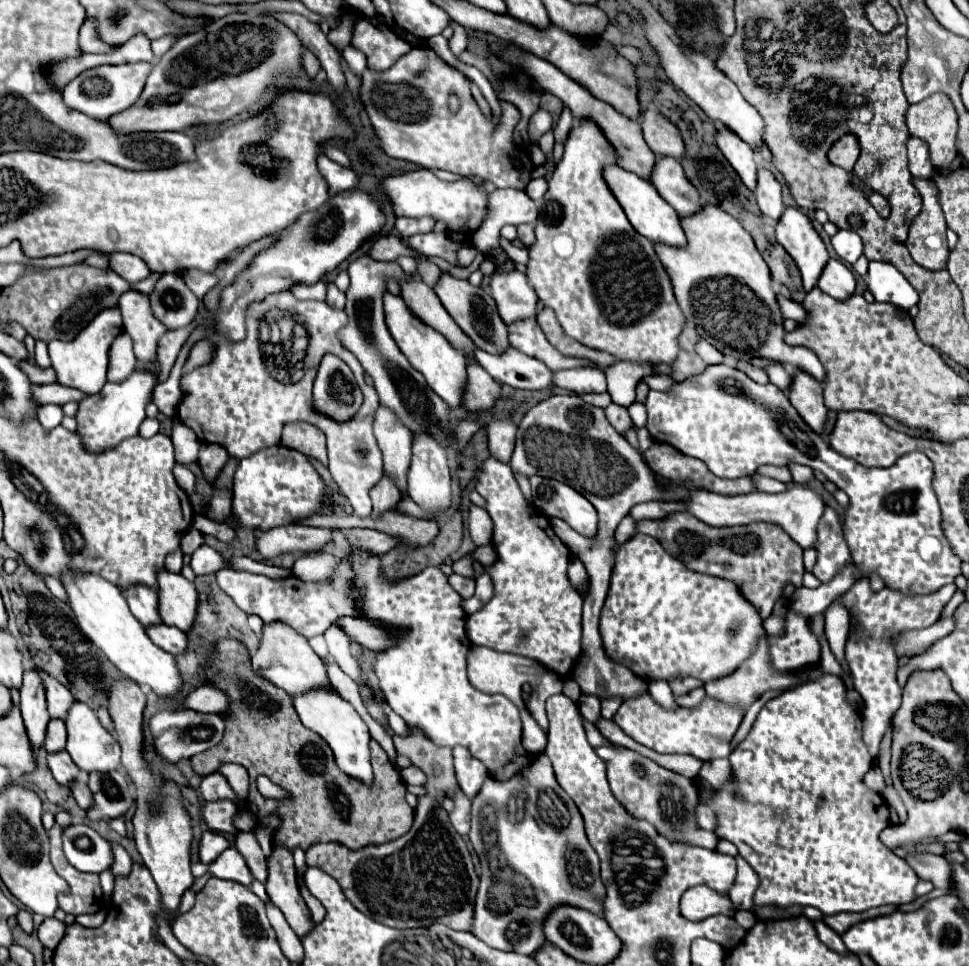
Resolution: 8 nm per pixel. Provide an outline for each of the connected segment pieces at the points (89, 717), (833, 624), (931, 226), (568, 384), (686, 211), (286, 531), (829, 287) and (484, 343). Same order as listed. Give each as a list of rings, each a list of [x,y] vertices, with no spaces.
[[[78,703],[72,705],[72,709],[68,711],[66,717],[66,727],[68,727],[68,743],[66,743],[66,751],[70,753],[72,761],[86,773],[110,773],[120,765],[120,745],[116,743],[116,739],[100,725],[96,713],[92,709],[88,709],[88,705]]]
[[[834,603],[834,605],[830,605],[826,609],[824,617],[826,617],[826,639],[828,639],[828,645],[830,645],[832,653],[834,653],[834,657],[838,659],[838,663],[842,665],[844,673],[852,679],[850,667],[846,663],[846,657],[844,657],[844,645],[846,645],[848,631],[850,631],[850,615],[844,609],[844,605]]]
[[[914,179],[922,195],[922,211],[910,223],[906,247],[918,265],[926,269],[946,269],[950,255],[946,243],[946,221],[938,201],[938,187],[932,181]]]
[[[576,367],[556,373],[556,387],[568,389],[578,395],[586,393],[604,393],[606,375],[600,367]]]
[[[660,159],[652,171],[652,185],[676,209],[680,217],[690,217],[704,207],[698,189],[688,181],[678,161]]]
[[[284,525],[260,533],[258,551],[264,559],[274,559],[284,553],[316,553],[334,535],[334,529],[306,527],[306,525]]]
[[[830,259],[818,279],[818,287],[834,299],[848,299],[854,293],[856,279],[842,261]]]
[[[444,273],[444,281],[440,281],[440,285],[436,285],[434,291],[440,297],[444,309],[456,321],[456,325],[474,341],[474,345],[478,349],[484,349],[486,353],[492,353],[492,355],[502,355],[510,347],[508,327],[500,319],[496,301],[492,301],[492,297],[486,289],[472,287],[468,281],[462,281],[462,279],[456,279],[456,277]]]

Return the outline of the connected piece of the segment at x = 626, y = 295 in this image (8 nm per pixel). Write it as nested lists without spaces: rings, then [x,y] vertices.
[[[588,117],[576,121],[566,137],[564,155],[550,179],[550,191],[544,195],[536,223],[536,243],[530,247],[526,275],[538,299],[546,307],[554,309],[564,331],[576,341],[592,349],[604,349],[620,361],[670,365],[678,355],[676,339],[684,325],[684,315],[674,299],[670,279],[654,251],[654,245],[632,229],[624,209],[612,195],[604,179],[604,169],[608,165],[618,165],[618,155],[604,131]]]

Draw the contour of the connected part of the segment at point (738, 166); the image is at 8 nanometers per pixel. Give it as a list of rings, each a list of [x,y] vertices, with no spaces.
[[[724,125],[716,131],[716,145],[724,153],[724,157],[730,159],[730,165],[738,171],[744,185],[754,189],[756,187],[756,161],[754,161],[752,147]]]

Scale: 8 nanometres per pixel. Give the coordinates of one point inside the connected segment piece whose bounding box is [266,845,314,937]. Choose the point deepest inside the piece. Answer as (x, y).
(282, 887)

